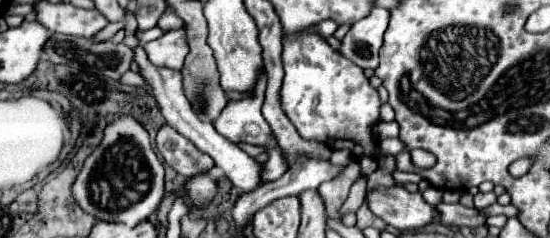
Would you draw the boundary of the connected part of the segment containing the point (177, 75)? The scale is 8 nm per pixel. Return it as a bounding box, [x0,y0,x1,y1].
[133,45,261,191]

